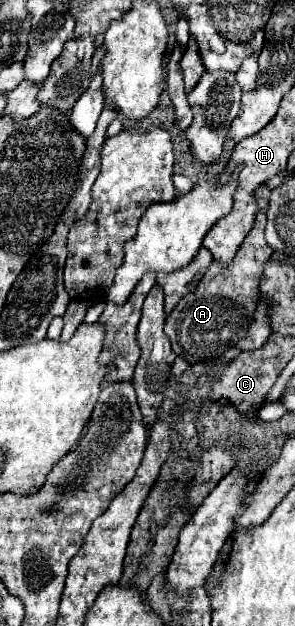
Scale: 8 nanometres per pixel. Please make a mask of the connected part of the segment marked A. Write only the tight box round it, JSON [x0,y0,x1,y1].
[165,185,273,365]

